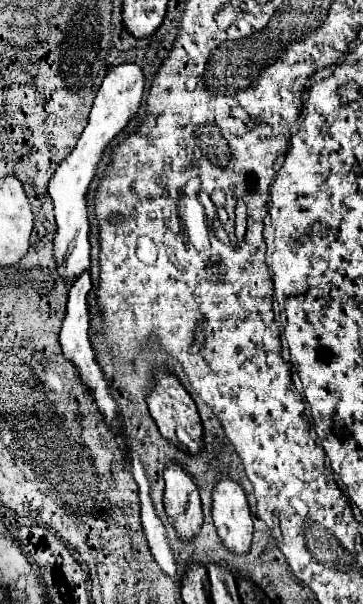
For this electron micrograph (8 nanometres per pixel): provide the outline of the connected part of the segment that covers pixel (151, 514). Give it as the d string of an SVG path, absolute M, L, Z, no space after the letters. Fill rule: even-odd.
M132 453L130 457L130 471L134 475L134 481L138 483L138 497L140 497L140 521L142 521L142 531L146 535L146 543L150 547L152 559L158 563L158 567L168 575L174 577L176 575L176 563L174 563L174 555L172 549L164 537L164 527L154 511L152 499L150 499L150 483L148 477L144 473L144 467L138 459L138 455Z

